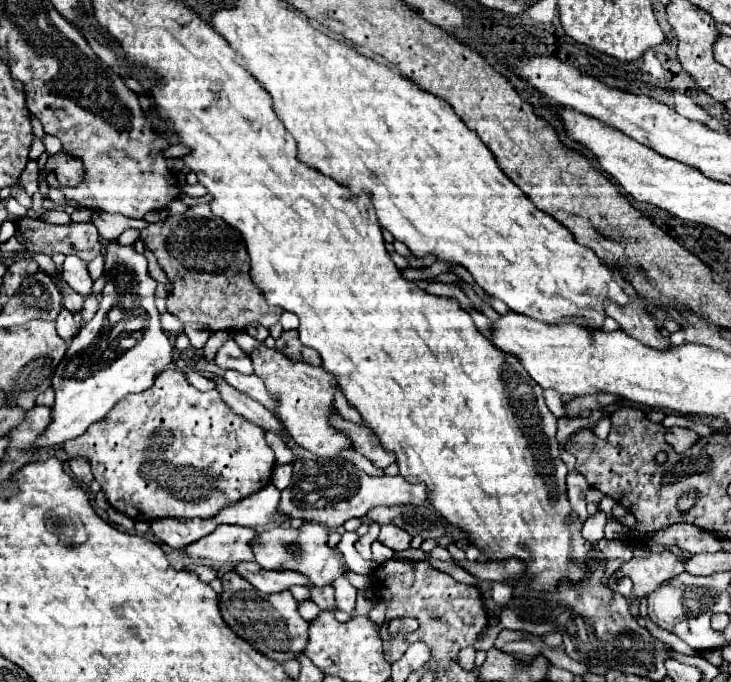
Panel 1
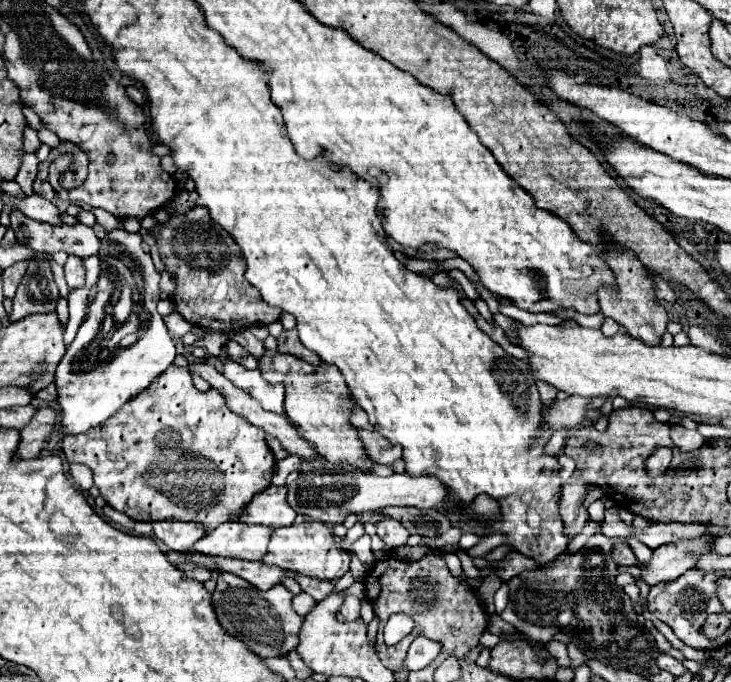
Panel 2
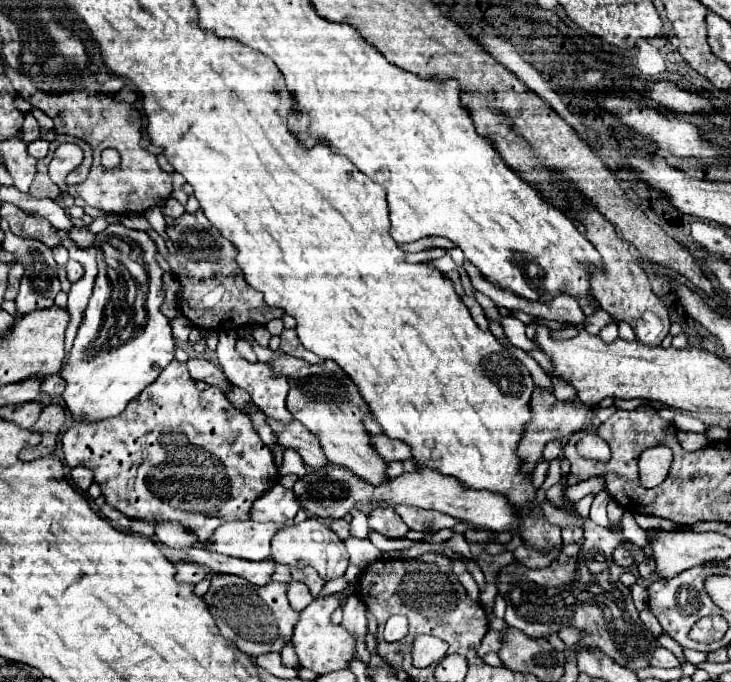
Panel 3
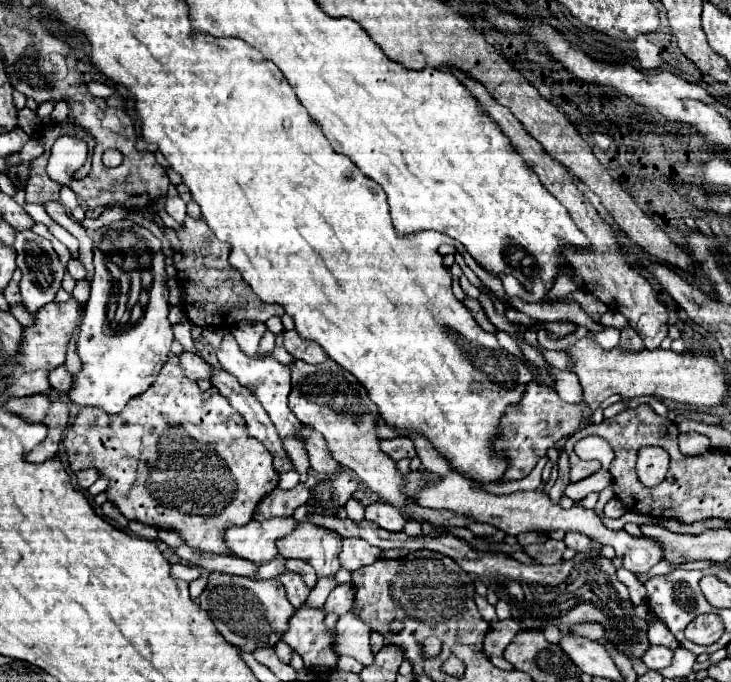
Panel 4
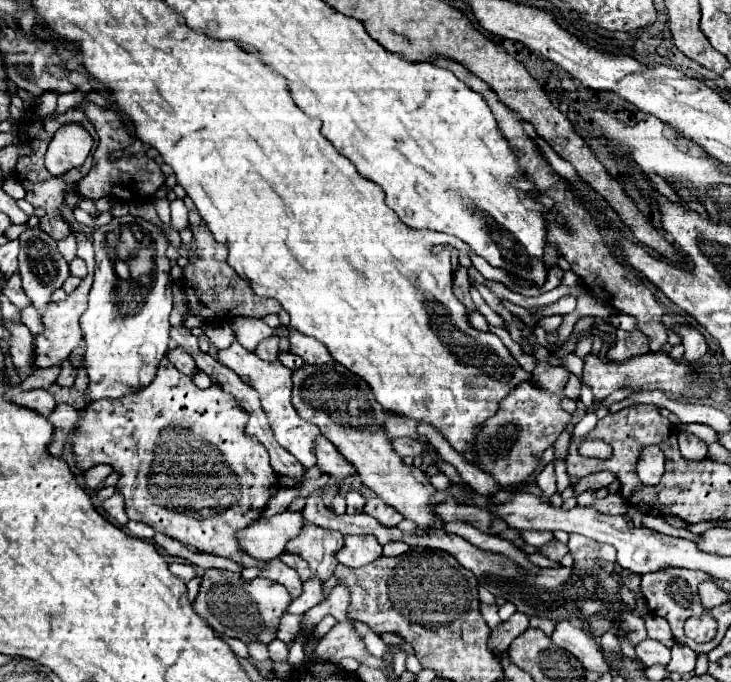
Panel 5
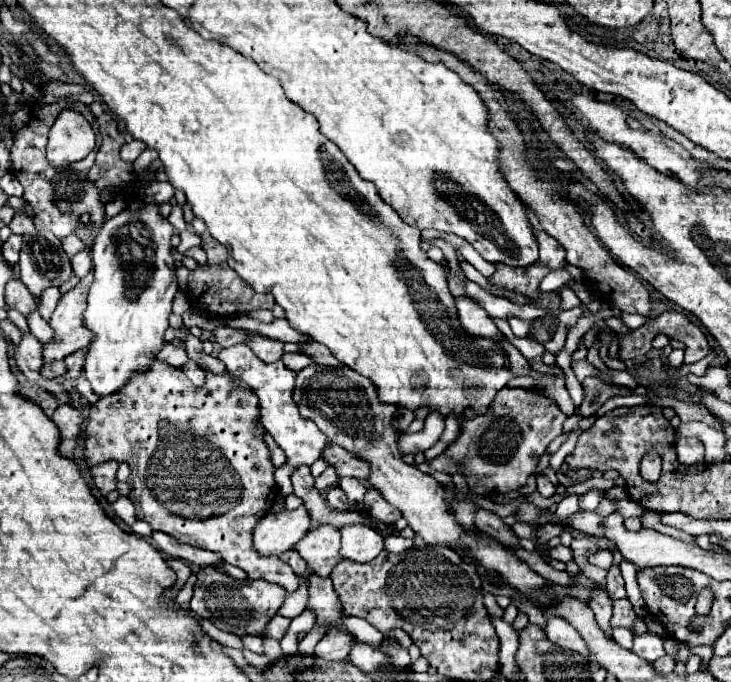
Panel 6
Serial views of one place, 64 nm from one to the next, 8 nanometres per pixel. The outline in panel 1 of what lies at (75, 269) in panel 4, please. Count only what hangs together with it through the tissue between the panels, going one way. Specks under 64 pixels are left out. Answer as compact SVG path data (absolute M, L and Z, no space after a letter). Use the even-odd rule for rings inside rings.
M66 256L66 262L62 266L62 278L72 290L76 290L82 296L90 294L92 290L92 280L88 276L86 262L76 256Z

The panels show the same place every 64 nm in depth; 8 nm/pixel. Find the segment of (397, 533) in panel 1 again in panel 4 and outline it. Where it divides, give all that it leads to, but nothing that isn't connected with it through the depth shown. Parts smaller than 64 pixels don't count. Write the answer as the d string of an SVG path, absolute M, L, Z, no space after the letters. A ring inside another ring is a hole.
M372 502L372 504L366 506L366 520L374 522L380 528L390 530L390 532L402 530L404 522L406 522L406 518L402 516L400 510L396 510L394 506L382 504L382 502Z

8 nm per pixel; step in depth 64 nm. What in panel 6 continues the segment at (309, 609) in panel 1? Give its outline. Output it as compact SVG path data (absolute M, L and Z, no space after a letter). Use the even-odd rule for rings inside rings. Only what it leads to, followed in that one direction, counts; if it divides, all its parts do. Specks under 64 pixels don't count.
M154 362L146 372L134 372L132 378L128 380L126 386L117 393L101 397L98 402L90 407L90 416L88 416L88 424L84 428L84 436L86 436L86 450L84 450L84 456L86 456L86 462L92 466L92 464L100 464L100 462L108 462L108 460L116 460L116 462L126 462L130 464L132 468L132 474L130 474L130 480L128 484L132 486L132 494L130 494L130 500L136 504L136 518L140 520L146 520L154 530L164 530L166 534L172 534L178 542L184 542L184 544L192 544L192 546L200 546L204 550L212 550L216 554L220 554L228 564L234 564L238 568L242 568L250 580L268 580L268 582L274 582L274 584L280 584L284 590L288 592L294 592L300 584L300 576L294 574L294 570L282 562L278 556L262 556L254 550L254 542L252 542L252 536L254 536L254 526L258 524L258 520L262 516L268 514L268 510L272 508L276 496L278 496L278 490L276 490L276 482L274 482L274 470L276 466L272 464L272 456L270 456L270 448L268 444L264 442L264 426L258 424L258 416L260 416L260 402L258 402L258 396L250 390L250 388L244 388L240 386L240 380L228 376L228 374L212 374L212 372L206 372L206 380L204 380L204 386L194 386L188 376L180 370L180 368L174 368L174 366L166 366L166 364L158 364Z

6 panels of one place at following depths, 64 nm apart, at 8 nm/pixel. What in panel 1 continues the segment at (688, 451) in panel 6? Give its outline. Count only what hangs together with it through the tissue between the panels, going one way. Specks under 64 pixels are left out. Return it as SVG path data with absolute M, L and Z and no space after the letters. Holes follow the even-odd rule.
M668 428L666 430L666 442L670 442L674 446L674 450L680 452L680 454L690 450L696 444L698 438L700 436L694 430L688 430L688 428Z

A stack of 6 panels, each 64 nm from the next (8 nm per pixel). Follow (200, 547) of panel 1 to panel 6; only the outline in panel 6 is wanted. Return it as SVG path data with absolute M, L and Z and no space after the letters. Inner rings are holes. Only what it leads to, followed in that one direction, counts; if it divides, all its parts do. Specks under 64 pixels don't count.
M302 504L296 510L282 510L278 514L266 514L254 530L254 546L260 554L282 554L294 548L296 542L308 534L312 528L312 518Z

